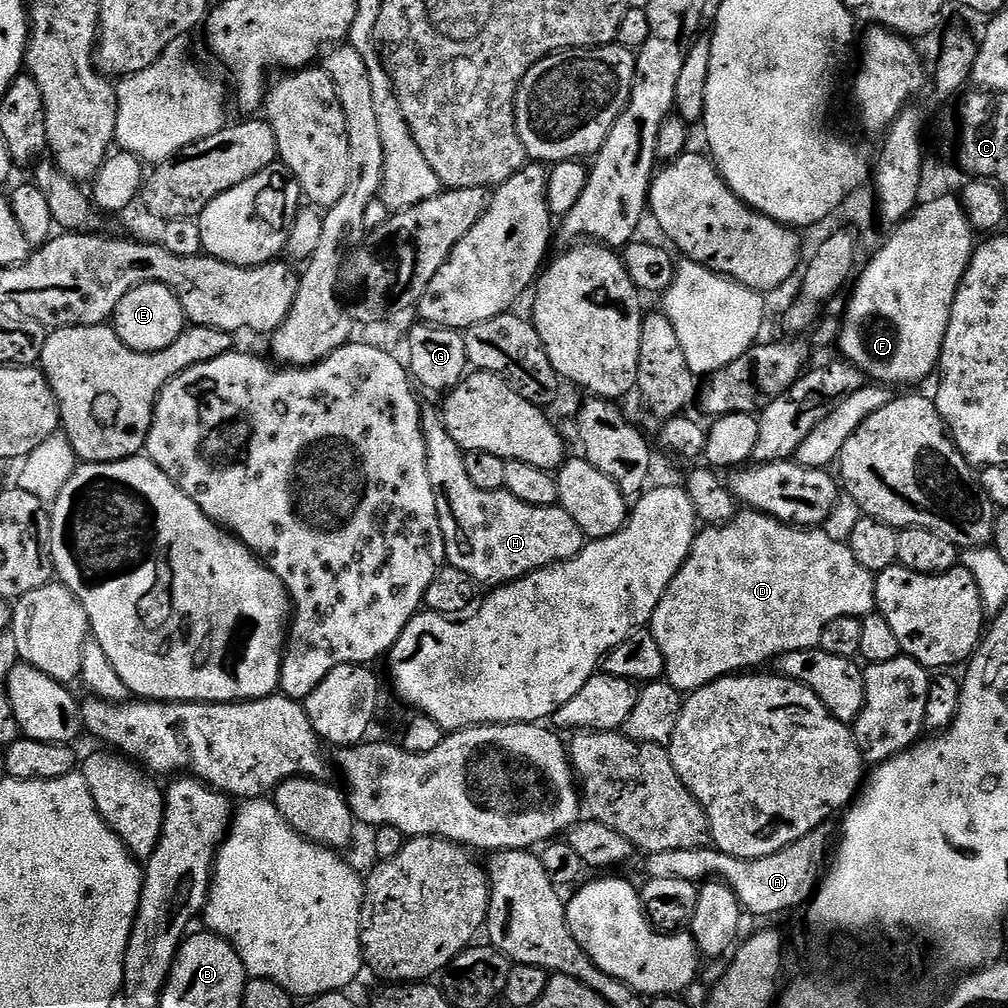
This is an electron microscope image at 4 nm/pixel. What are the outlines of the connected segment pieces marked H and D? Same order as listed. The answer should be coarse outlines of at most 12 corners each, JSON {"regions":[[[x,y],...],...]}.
{"regions":[[[421,407],[444,555],[477,585],[563,564],[564,508],[478,490],[439,407]],[[820,526],[697,531],[651,614],[691,694],[877,611]]]}

